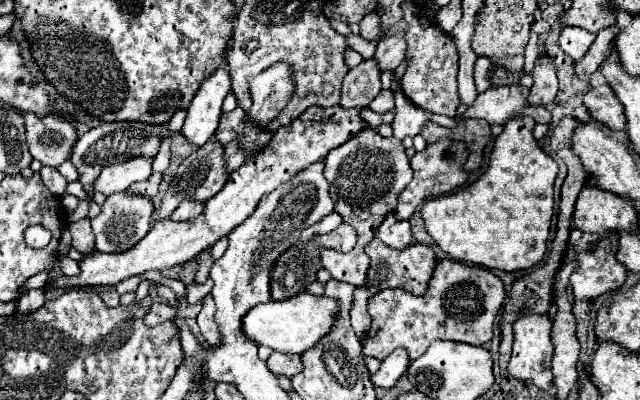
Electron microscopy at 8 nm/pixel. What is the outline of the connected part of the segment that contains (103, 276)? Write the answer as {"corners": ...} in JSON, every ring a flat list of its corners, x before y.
{"corners":[[311,106,291,124,275,130,271,142,267,142,267,146,259,154,255,154,255,158,247,158,243,166,231,174,223,190,205,202,205,210,199,214,199,218,193,218,191,222,161,220,131,250,119,252,119,254,93,252,81,260,79,276,55,278,49,286,55,286,55,288,75,288,79,284,109,286,129,276,143,274,147,270,167,270,175,264,183,264,195,258,205,248,211,248,219,238,227,236,235,226,239,226,245,218,249,218,261,196,269,194,271,190,287,182,291,176,295,176,309,164,323,160,329,150,341,146,343,142,347,142,359,130,365,130,365,128,367,128,367,122,361,118,361,110,343,110,341,106,331,106,331,108]]}

